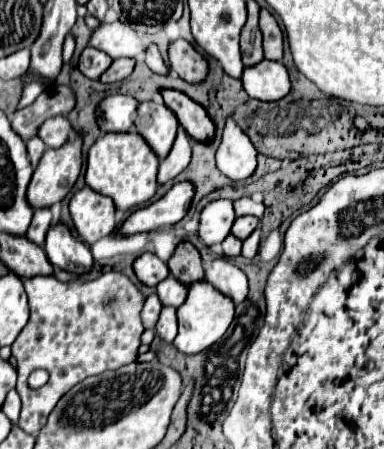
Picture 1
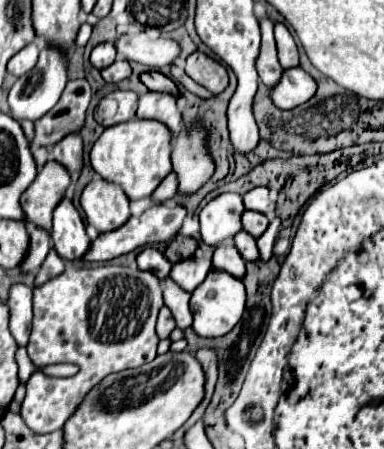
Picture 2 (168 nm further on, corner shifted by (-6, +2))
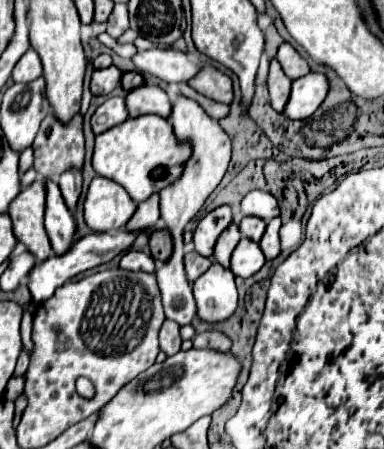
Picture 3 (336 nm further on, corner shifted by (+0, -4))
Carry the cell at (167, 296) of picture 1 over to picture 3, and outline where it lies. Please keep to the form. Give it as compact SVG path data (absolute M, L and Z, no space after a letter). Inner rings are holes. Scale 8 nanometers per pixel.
M196 251L192 253L186 253L184 255L184 267L186 267L186 277L188 277L188 283L194 283L208 267L212 265L212 261L208 257L202 257L198 255Z

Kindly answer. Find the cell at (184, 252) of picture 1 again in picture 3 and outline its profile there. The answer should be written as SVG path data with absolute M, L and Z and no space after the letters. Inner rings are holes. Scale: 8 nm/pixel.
M168 229L152 231L150 235L150 251L156 261L166 261L172 255L172 235Z

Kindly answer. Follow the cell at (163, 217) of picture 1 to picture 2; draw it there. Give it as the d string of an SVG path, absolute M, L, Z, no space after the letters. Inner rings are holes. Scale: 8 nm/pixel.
M152 205L146 209L140 217L130 217L122 227L110 231L110 233L100 233L98 239L90 243L90 249L82 257L82 261L110 261L114 257L120 257L124 253L130 253L138 247L144 245L154 245L154 243L164 243L170 241L182 227L182 221L186 217L186 209L176 205L176 207L166 207L166 205Z

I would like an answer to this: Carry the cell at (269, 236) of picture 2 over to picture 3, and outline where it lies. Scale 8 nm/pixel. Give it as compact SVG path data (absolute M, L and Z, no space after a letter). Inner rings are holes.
M276 217L276 219L272 219L272 221L268 223L266 233L264 233L264 237L260 239L260 243L258 243L260 249L262 249L262 253L264 253L264 257L266 257L266 261L272 261L272 259L278 257L278 253L280 253L278 229L280 229L280 217Z

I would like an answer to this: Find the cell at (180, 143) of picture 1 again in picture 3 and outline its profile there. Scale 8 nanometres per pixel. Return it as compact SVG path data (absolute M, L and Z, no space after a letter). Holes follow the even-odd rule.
M150 195L146 201L142 201L132 215L132 219L126 223L126 229L152 229L160 221L160 209L158 209L158 195Z

